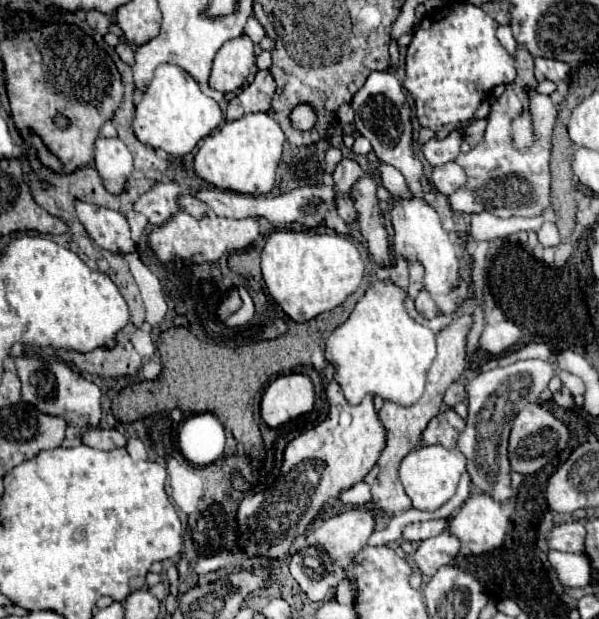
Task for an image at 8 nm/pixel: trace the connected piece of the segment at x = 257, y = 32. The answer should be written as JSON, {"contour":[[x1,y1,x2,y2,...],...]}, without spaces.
{"contour":[[251,17,251,19,247,21,247,25,245,25,243,33,245,33,245,35,247,35,255,45,259,45,259,41,265,37,265,31,263,31,263,27,257,23,257,19,255,19,255,17]]}

